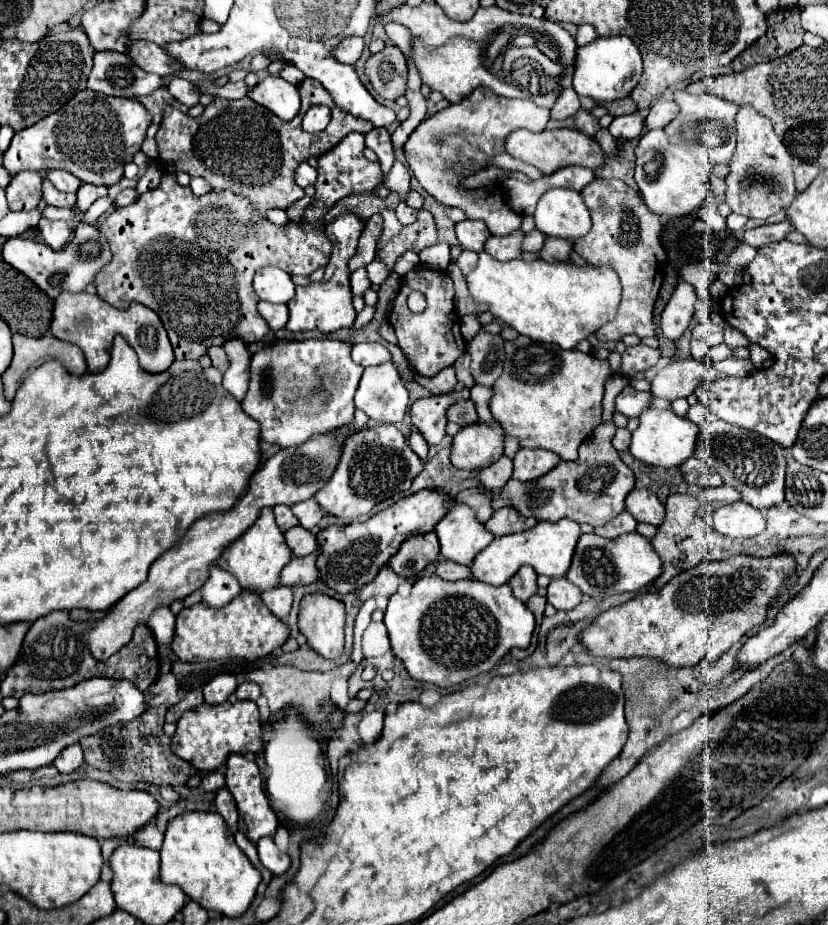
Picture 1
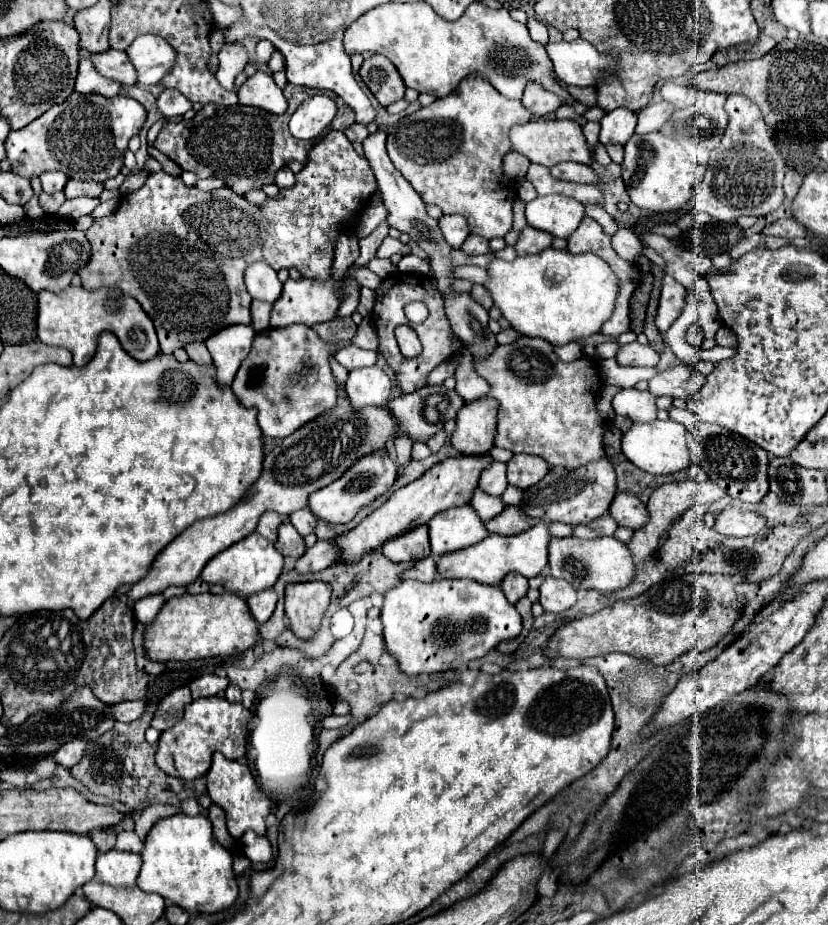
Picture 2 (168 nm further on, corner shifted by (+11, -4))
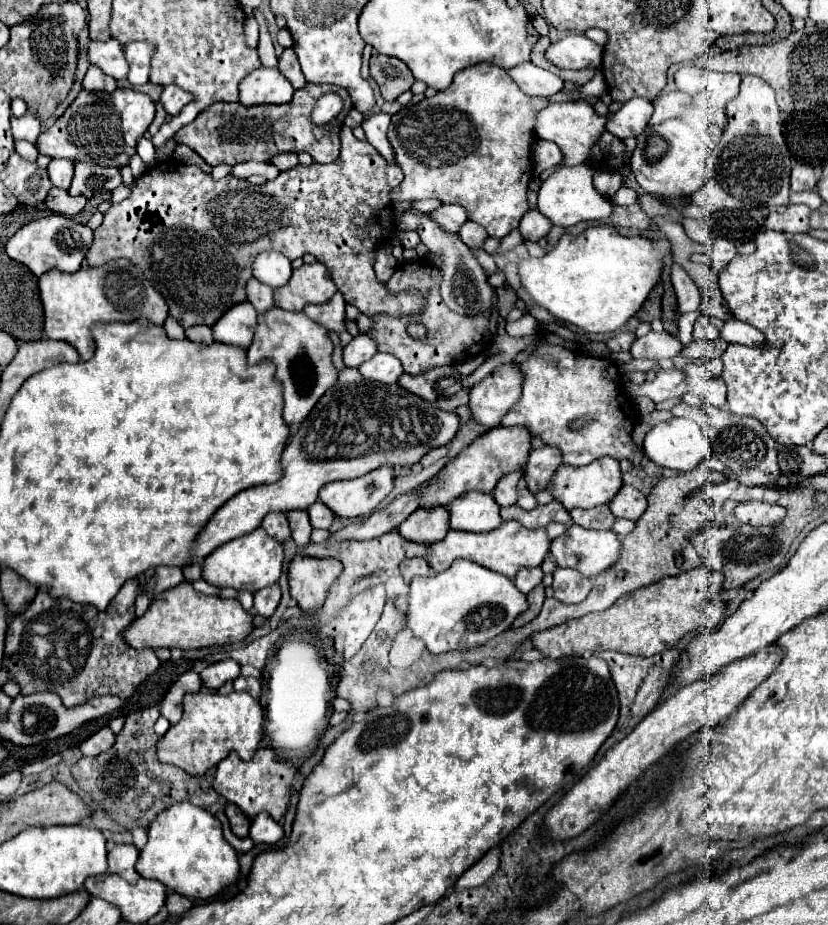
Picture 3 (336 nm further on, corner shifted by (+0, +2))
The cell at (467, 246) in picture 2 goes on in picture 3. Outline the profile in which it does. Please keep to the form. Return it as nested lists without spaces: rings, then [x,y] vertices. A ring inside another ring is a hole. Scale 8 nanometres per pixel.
[[[466,221],[466,223],[460,227],[458,235],[460,235],[460,239],[462,239],[468,247],[482,247],[484,239],[488,237],[486,231],[484,231],[484,227],[480,227],[478,223],[472,223],[472,221]]]

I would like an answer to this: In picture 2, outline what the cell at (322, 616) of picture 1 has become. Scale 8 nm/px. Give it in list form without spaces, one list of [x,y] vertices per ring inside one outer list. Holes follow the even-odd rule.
[[[323,581],[287,585],[285,589],[285,615],[289,629],[299,639],[311,639],[329,607],[331,587]]]

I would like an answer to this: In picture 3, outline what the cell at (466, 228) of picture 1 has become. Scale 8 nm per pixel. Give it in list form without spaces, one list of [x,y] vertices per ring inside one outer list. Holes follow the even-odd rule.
[[[442,205],[442,207],[434,209],[430,215],[436,221],[436,225],[448,233],[458,233],[460,225],[468,219],[464,207],[460,207],[460,205]]]

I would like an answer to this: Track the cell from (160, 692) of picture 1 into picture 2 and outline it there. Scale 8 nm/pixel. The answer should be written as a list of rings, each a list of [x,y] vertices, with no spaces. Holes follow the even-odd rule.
[[[147,699],[123,701],[123,703],[113,705],[113,717],[115,717],[117,721],[131,723],[131,721],[135,721],[137,717],[141,717],[141,713],[145,711],[145,707],[147,707]]]

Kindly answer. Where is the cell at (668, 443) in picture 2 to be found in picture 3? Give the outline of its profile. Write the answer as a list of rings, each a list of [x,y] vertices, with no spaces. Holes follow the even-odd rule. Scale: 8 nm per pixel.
[[[672,417],[670,421],[658,423],[652,427],[644,437],[644,453],[648,459],[652,459],[660,467],[676,469],[676,471],[692,471],[698,463],[702,463],[710,453],[710,443],[704,437],[702,429],[688,419]]]

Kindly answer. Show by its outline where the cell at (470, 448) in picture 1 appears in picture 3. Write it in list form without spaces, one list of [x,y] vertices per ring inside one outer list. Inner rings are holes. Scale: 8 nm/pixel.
[[[502,363],[486,379],[470,389],[470,409],[474,419],[494,429],[522,395],[522,375],[518,363]]]

